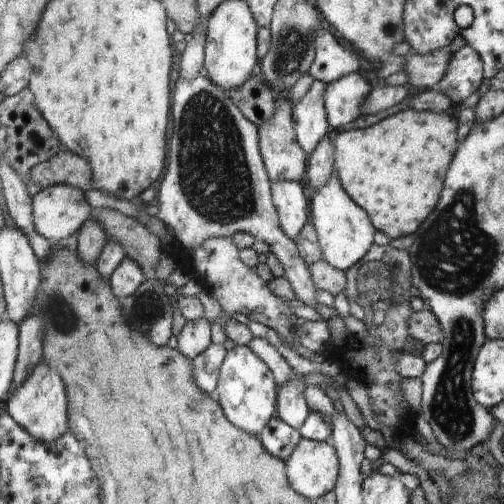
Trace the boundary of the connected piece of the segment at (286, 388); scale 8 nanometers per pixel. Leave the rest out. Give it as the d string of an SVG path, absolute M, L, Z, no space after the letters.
M295 371L294 382L284 384L279 390L279 416L284 424L288 424L296 430L304 424L304 420L311 412L307 406L304 390L307 389L304 375Z

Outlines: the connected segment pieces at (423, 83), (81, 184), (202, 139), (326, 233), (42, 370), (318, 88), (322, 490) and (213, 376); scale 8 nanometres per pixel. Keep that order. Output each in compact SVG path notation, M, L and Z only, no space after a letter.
M450 46L434 50L430 54L412 54L409 51L404 56L406 58L404 72L408 74L408 82L416 88L422 88L422 90L434 88L442 80L442 76L446 74L452 54Z
M64 148L48 160L36 164L30 170L26 183L30 197L39 195L44 188L56 184L68 184L80 188L85 193L92 189L92 164L84 156L78 156Z
M198 74L196 77L180 77L176 82L174 107L172 108L172 129L169 138L168 148L171 149L170 159L168 160L167 175L164 176L164 180L162 180L161 184L158 186L157 197L155 200L155 204L158 206L158 213L155 217L158 218L158 220L163 221L164 224L177 235L178 241L182 243L182 246L188 250L195 251L196 248L202 247L208 239L230 238L240 232L246 232L251 236L254 236L255 240L266 242L268 246L270 246L270 251L275 253L278 261L282 263L285 273L284 277L290 283L294 294L296 294L296 298L316 310L319 303L318 300L316 300L316 288L314 278L311 276L311 266L300 257L299 248L294 240L283 232L279 220L279 212L275 208L274 198L270 198L270 180L268 180L266 170L264 170L262 146L259 144L258 126L256 126L254 122L248 121L247 118L243 116L242 110L231 100L228 92L212 82L210 78Z
M335 171L330 174L327 185L311 190L309 195L312 196L311 222L315 227L320 249L323 251L323 259L339 270L350 271L371 251L374 234L376 234L371 218L368 218L362 206L348 196Z
M40 361L32 374L24 380L24 384L20 384L16 392L11 392L11 396L6 404L7 412L32 437L48 444L63 438L64 432L68 430L68 398L64 382L56 370L52 370L46 362Z
M315 80L310 91L296 103L295 130L299 145L308 156L320 144L320 140L332 134L325 112L324 92L328 85Z
M302 438L286 466L292 489L308 500L320 499L338 483L339 456L330 441Z
M211 343L202 354L193 359L194 382L210 396L214 396L218 385L218 372L226 354L224 345Z

